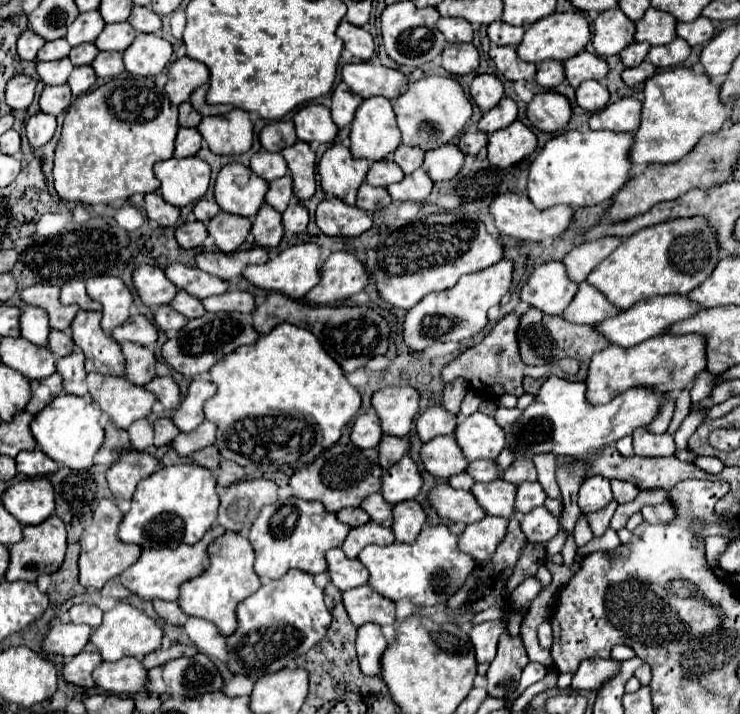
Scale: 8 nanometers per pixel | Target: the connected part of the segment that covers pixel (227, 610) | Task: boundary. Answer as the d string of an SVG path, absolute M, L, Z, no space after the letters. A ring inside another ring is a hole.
M227 530L225 534L215 538L207 548L207 556L209 566L203 570L201 576L195 576L181 584L177 602L187 616L205 618L213 622L223 636L227 636L237 630L237 616L235 616L237 604L247 596L251 596L253 592L257 592L261 580L253 572L253 558L255 558L253 548L249 546L249 540L239 532Z

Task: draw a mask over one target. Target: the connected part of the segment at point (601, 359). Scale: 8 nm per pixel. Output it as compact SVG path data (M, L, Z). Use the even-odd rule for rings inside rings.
M661 334L649 338L633 348L607 346L591 358L589 374L585 380L589 404L607 404L621 392L629 388L647 388L655 394L673 394L687 388L693 378L705 370L705 338L699 334L689 336L671 336Z

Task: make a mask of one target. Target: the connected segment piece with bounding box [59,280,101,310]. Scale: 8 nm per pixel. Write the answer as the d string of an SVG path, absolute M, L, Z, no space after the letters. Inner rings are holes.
M69 280L61 286L61 298L63 304L77 304L81 310L101 310L101 304L91 300L85 292L83 280Z

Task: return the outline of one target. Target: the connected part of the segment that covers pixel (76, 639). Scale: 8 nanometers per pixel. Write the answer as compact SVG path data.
M61 622L51 626L51 630L45 634L41 648L45 654L55 654L63 658L73 658L79 654L91 636L91 628L85 624L71 624L71 622Z

